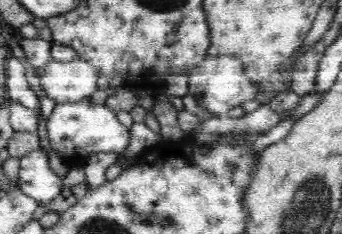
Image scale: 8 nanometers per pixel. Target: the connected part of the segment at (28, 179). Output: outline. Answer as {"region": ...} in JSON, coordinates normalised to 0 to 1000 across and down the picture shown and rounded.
{"region":[[[99,641],[56,684],[53,803],[64,825],[114,868],[143,868],[181,825],[181,756],[146,722],[140,662],[111,662],[111,641]]]}

